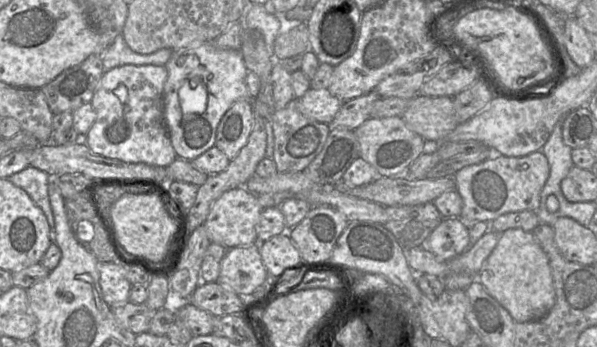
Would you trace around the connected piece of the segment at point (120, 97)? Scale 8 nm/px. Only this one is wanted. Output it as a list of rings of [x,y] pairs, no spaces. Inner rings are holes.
[[[122,65],[105,71],[93,95],[91,105],[96,119],[83,142],[90,150],[106,158],[124,162],[167,167],[176,158],[164,118],[165,66]]]

